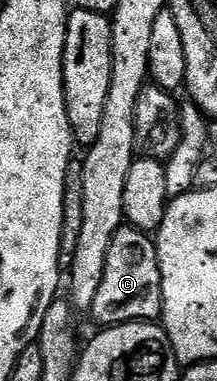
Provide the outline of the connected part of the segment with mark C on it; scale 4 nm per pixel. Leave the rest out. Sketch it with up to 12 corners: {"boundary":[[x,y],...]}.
{"boundary":[[121,226],[90,315],[100,326],[156,322],[155,239]]}

